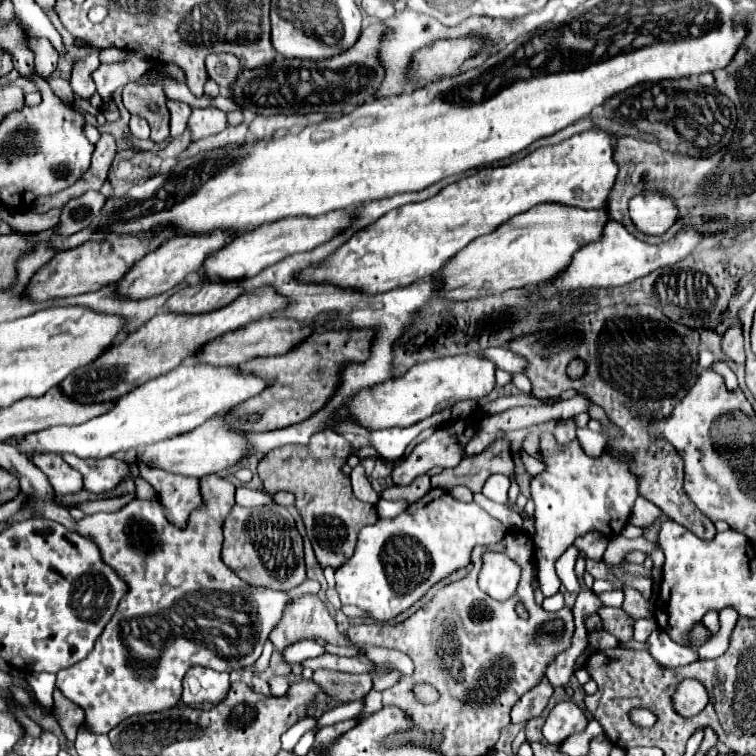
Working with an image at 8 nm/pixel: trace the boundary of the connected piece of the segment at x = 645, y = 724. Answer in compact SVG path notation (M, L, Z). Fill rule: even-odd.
M636 707L630 713L630 721L640 729L652 729L652 725L656 725L656 713L644 707Z

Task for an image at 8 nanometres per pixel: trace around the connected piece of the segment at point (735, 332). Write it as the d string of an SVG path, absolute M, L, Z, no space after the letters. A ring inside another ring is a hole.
M742 323L730 327L722 339L722 351L736 363L744 363L744 337L742 337Z

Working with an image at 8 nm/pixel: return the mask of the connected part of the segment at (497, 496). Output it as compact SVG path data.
M497 473L488 477L482 493L488 499L504 505L508 501L508 489L510 489L510 477Z

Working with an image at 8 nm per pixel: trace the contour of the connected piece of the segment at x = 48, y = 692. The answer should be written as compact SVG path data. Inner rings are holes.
M30 673L26 680L32 687L38 701L40 710L49 714L53 707L53 691L55 689L56 675L51 673Z

